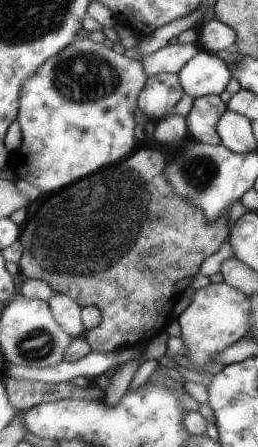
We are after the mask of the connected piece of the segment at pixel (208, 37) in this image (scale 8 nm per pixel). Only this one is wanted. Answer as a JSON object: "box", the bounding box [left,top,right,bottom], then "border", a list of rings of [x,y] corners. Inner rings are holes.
{"box":[196,18,236,55],"border":[[[213,18],[199,26],[196,41],[201,43],[205,52],[216,55],[217,52],[234,48],[236,33],[227,24]]]}

